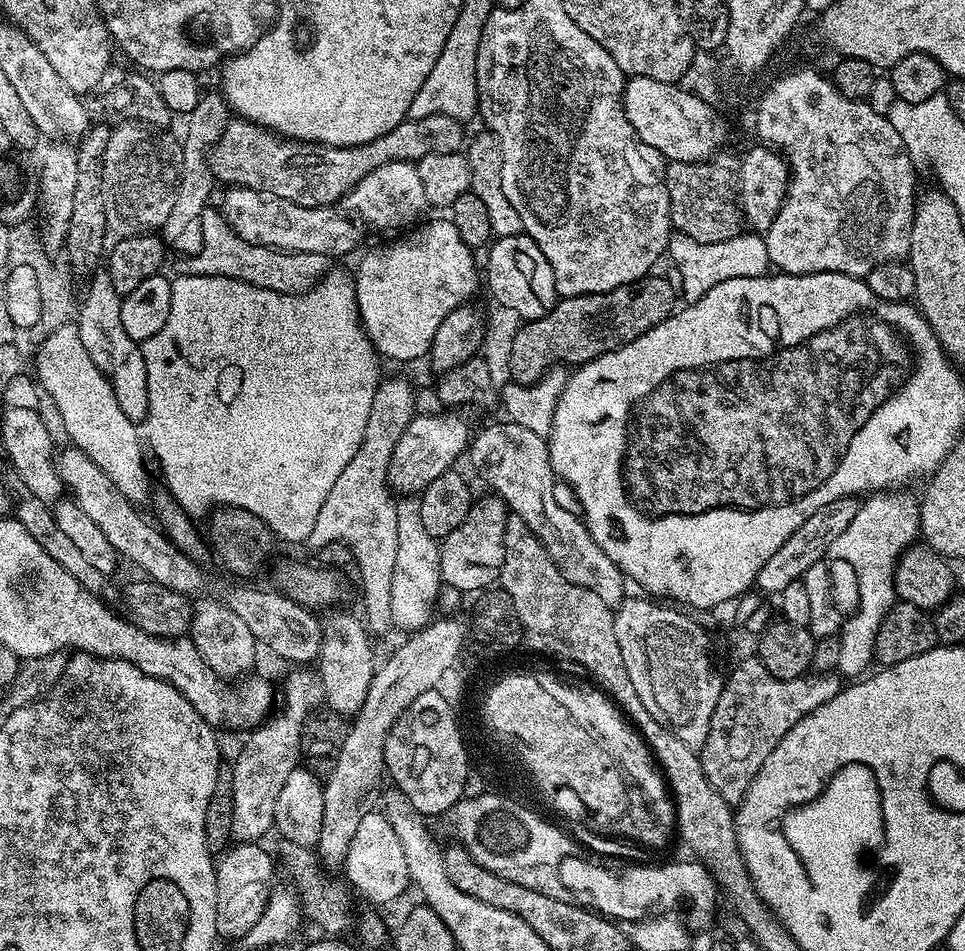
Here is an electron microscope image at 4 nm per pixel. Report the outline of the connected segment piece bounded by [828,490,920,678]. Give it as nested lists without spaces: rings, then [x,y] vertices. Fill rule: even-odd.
[[[885,490],[869,495],[865,500],[868,501],[860,504],[850,526],[846,526],[846,530],[838,534],[828,548],[831,559],[848,564],[856,582],[856,613],[845,619],[838,633],[840,645],[835,671],[844,678],[863,677],[873,667],[878,626],[882,626],[882,618],[886,618],[898,600],[895,590],[896,564],[920,536],[920,505],[915,499],[912,501],[908,490]]]

